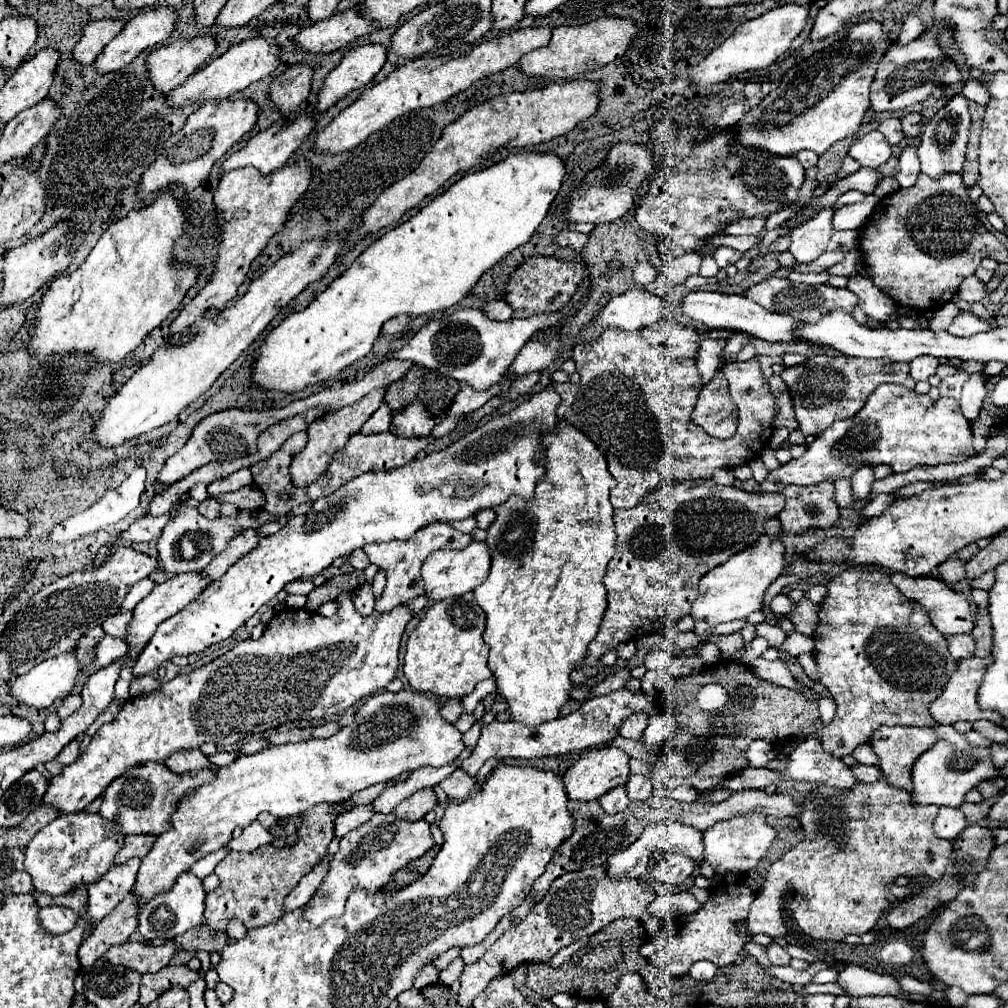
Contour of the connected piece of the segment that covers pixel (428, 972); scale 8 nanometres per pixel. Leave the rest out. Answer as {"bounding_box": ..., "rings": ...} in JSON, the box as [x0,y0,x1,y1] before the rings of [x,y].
{"bounding_box":[414,963,440,989],"rings":[[[426,963],[426,965],[418,971],[418,975],[416,975],[416,979],[414,979],[414,987],[422,989],[422,987],[426,987],[426,985],[432,985],[432,983],[438,981],[438,975],[440,975],[440,971],[436,969],[436,965],[434,965],[434,963]]]}

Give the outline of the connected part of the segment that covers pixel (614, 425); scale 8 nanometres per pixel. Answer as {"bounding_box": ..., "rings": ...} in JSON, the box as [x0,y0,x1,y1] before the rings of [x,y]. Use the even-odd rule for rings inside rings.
{"bounding_box":[550,319,778,509],"rings":[[[660,319],[654,325],[636,331],[620,331],[620,329],[604,329],[594,341],[584,341],[574,349],[576,371],[580,373],[580,383],[550,383],[552,389],[560,395],[558,417],[568,419],[574,427],[578,427],[584,435],[588,435],[604,453],[608,461],[608,469],[618,481],[616,489],[610,495],[610,501],[618,509],[632,509],[638,501],[648,495],[658,483],[676,485],[680,481],[692,479],[712,479],[718,469],[734,469],[744,465],[760,454],[770,435],[774,431],[774,419],[778,415],[778,405],[774,395],[770,393],[768,381],[762,375],[758,359],[750,361],[734,361],[724,367],[724,375],[728,379],[728,387],[732,391],[732,399],[738,405],[740,419],[738,431],[730,439],[714,439],[704,429],[692,423],[688,411],[694,407],[694,399],[698,397],[704,381],[696,369],[696,353],[700,347],[700,335],[694,325],[682,325],[676,319]]]}

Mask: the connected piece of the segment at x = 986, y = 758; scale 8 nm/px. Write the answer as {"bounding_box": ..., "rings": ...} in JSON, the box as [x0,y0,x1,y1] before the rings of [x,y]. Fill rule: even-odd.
{"bounding_box":[912,725,1000,807],"rings":[[[938,725],[938,733],[942,733],[940,741],[926,753],[912,767],[912,801],[920,805],[946,805],[946,807],[960,807],[964,803],[964,795],[978,787],[984,781],[992,781],[1000,777],[1000,769],[992,763],[992,755],[988,747],[976,747],[966,741],[962,733],[958,733],[952,725]]]}

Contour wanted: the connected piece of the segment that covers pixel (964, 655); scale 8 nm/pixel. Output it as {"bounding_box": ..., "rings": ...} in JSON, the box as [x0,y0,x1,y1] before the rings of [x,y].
{"bounding_box":[948,635,974,661],"rings":[[[970,635],[964,637],[948,637],[948,649],[956,661],[968,659],[974,655],[974,639]]]}

